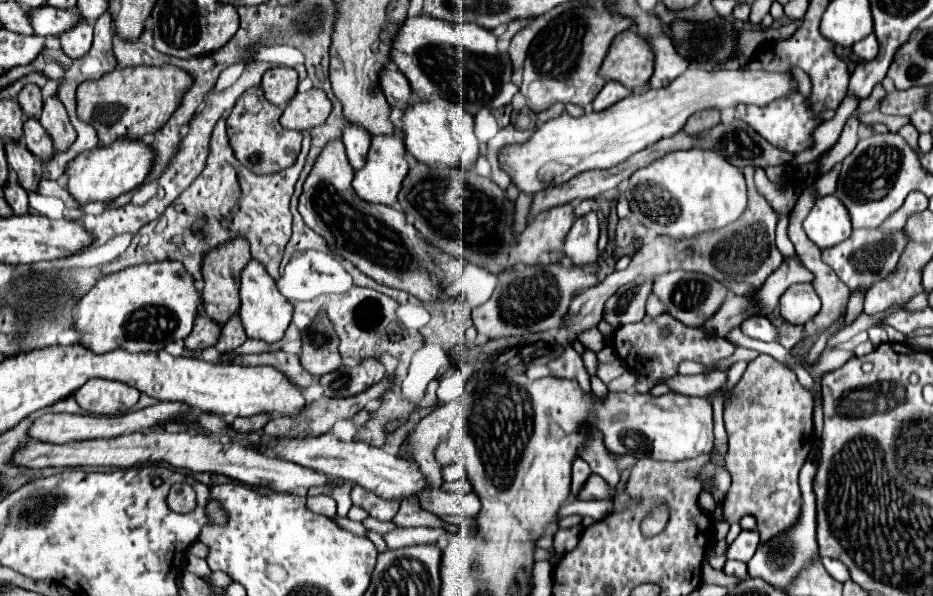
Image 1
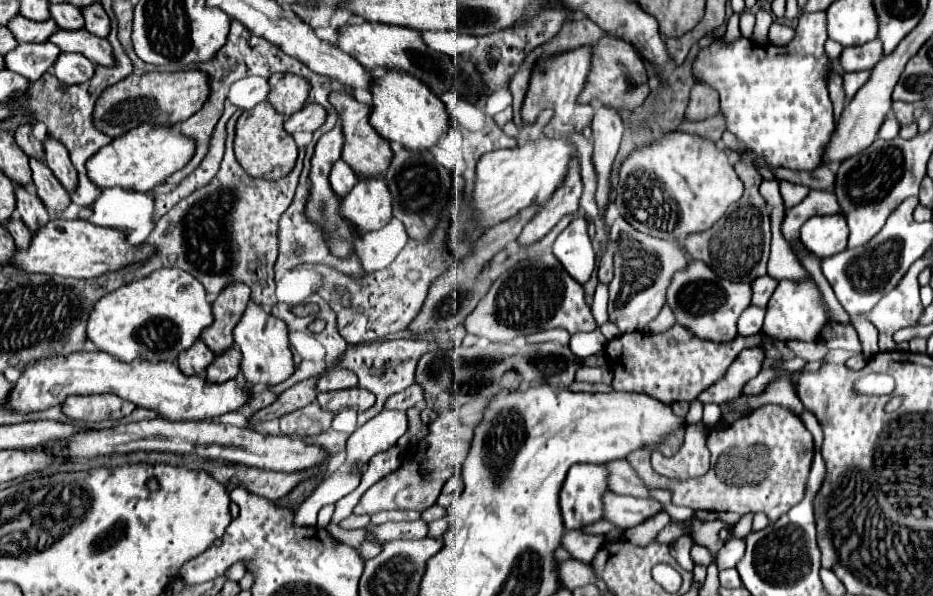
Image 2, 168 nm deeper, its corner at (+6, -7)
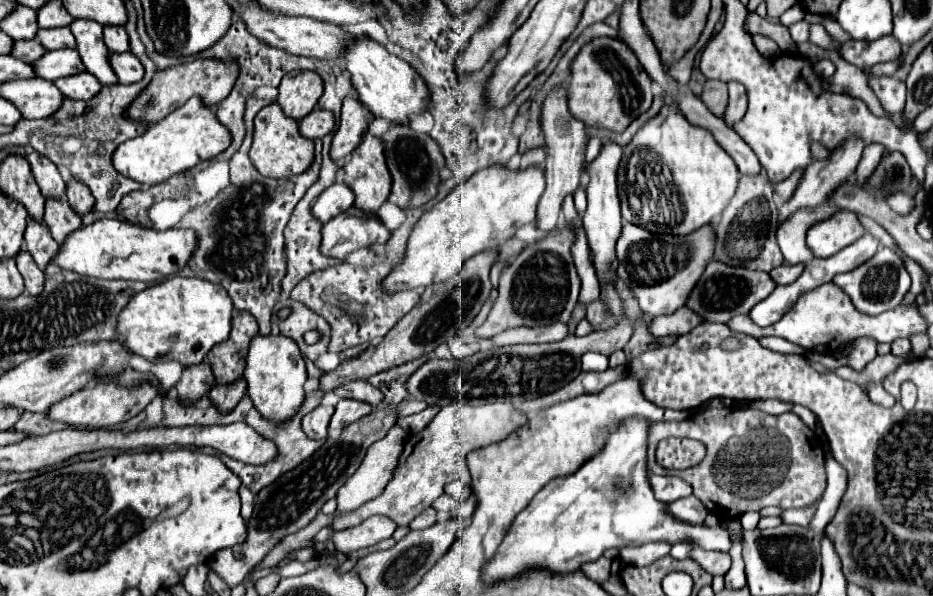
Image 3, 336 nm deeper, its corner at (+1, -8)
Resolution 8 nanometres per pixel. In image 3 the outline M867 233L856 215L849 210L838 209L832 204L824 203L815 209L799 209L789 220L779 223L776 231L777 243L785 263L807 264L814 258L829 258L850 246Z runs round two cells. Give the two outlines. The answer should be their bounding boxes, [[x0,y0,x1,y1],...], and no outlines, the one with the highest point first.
[[776,203,838,265],[806,210,867,258]]

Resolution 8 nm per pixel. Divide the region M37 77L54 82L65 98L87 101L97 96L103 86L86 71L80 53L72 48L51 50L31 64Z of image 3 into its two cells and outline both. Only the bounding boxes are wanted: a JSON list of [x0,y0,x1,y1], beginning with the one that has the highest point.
[[31,48,86,82],[54,71,103,101]]

